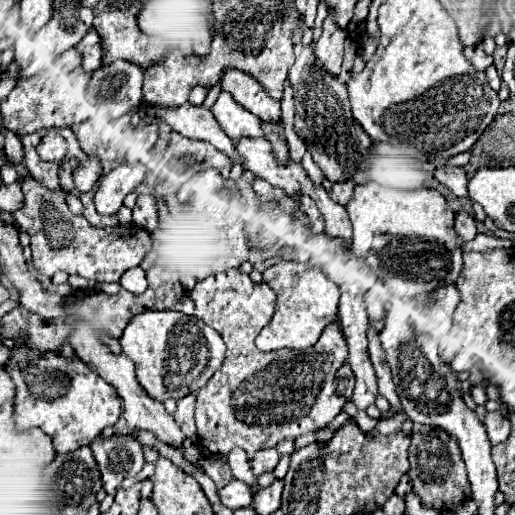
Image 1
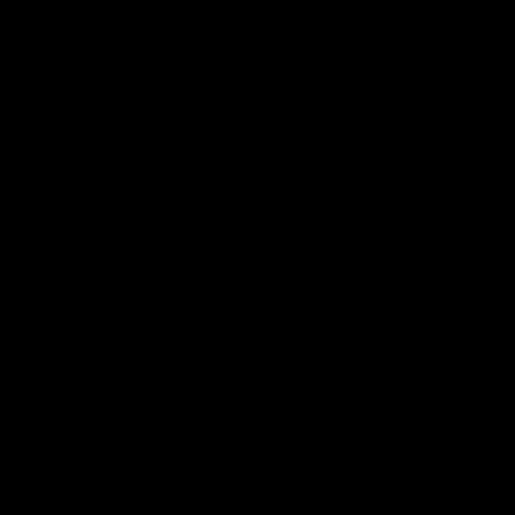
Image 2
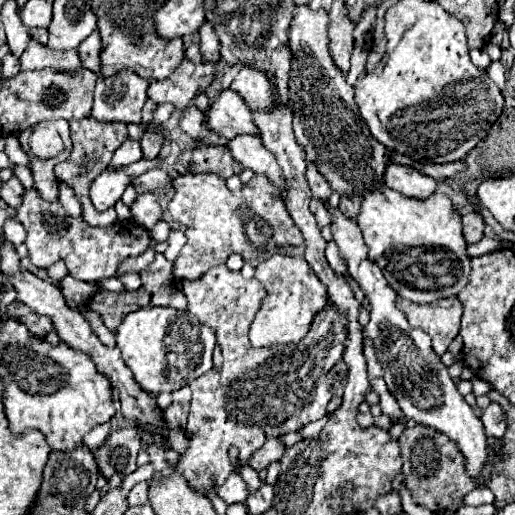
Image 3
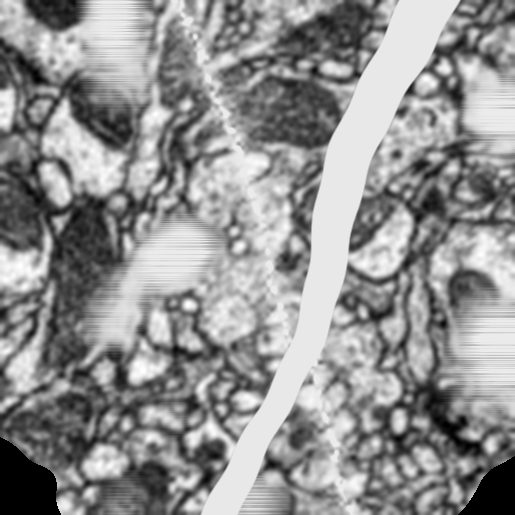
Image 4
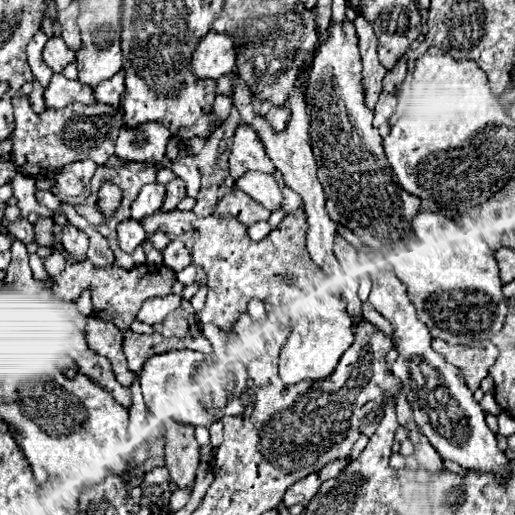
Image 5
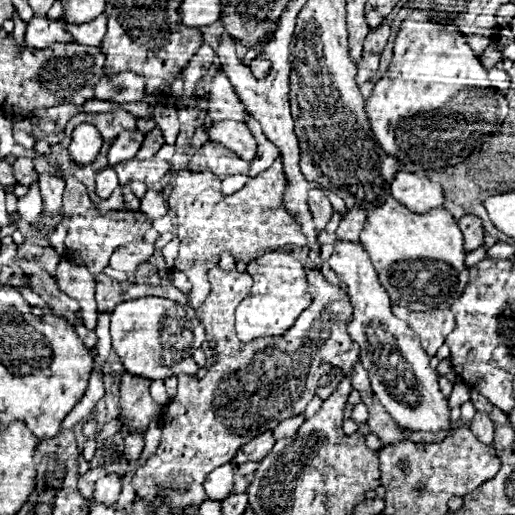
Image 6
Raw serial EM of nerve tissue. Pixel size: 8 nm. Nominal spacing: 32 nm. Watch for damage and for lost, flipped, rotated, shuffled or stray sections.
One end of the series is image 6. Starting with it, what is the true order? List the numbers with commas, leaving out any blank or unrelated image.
6, 5, 4, 3, 1

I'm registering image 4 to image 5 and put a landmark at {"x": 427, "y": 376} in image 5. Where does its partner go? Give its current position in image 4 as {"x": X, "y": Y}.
{"x": 171, "y": 82}

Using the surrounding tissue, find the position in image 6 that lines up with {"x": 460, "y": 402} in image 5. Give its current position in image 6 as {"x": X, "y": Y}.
{"x": 416, "y": 369}

